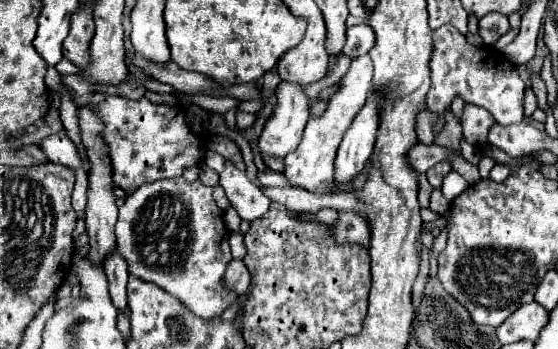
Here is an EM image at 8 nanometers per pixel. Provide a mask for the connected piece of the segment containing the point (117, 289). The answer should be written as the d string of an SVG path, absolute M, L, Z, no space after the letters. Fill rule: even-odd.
M114 249L114 257L106 257L106 265L104 271L108 275L110 281L110 297L112 303L116 305L116 309L126 309L126 283L128 283L128 271L126 271L126 263L122 261L122 255L118 253L118 249Z

